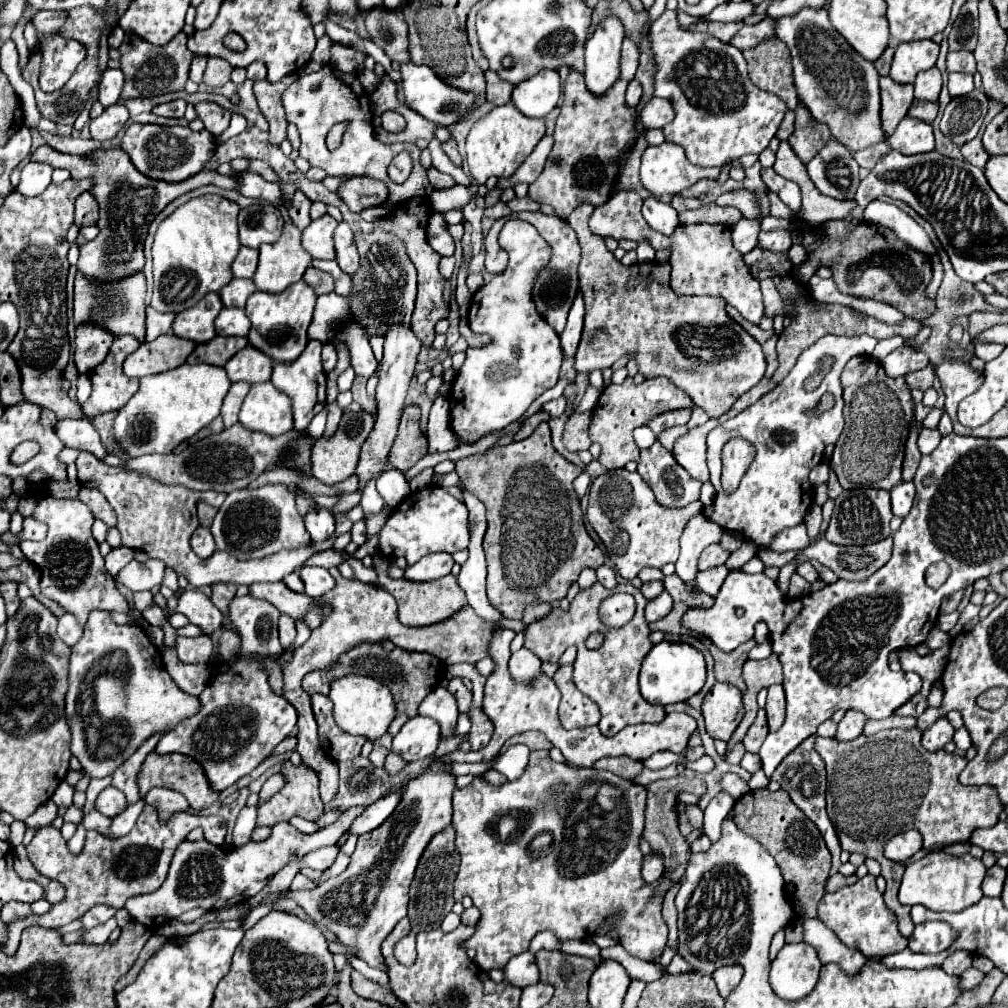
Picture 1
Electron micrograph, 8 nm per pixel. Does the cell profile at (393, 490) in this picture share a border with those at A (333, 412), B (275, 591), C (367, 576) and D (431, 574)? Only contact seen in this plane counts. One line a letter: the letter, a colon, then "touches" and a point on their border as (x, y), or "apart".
A: apart
B: apart
C: apart
D: apart

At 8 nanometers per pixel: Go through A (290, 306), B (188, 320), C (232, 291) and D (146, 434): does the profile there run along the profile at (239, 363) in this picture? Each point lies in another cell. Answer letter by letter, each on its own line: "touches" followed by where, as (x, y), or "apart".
A: touches (262, 352)
B: apart
C: apart
D: touches (227, 375)

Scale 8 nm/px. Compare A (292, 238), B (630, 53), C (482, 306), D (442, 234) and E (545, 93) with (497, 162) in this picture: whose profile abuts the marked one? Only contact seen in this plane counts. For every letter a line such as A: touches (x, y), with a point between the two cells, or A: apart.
A: apart
B: apart
C: apart
D: apart
E: touches (524, 113)

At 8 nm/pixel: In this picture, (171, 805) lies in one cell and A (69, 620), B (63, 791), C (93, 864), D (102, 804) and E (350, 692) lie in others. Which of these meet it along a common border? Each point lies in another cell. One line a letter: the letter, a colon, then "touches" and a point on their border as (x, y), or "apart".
A: apart
B: apart
C: touches (159, 815)
D: apart
E: apart

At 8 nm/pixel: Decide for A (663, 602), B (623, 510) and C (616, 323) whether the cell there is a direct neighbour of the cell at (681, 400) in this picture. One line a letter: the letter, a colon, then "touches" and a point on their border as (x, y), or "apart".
A: apart
B: touches (616, 468)
C: touches (676, 385)

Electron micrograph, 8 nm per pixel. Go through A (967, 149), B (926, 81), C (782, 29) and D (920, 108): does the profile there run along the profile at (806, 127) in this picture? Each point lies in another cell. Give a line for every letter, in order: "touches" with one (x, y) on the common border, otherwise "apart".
A: apart
B: apart
C: touches (815, 119)
D: apart

